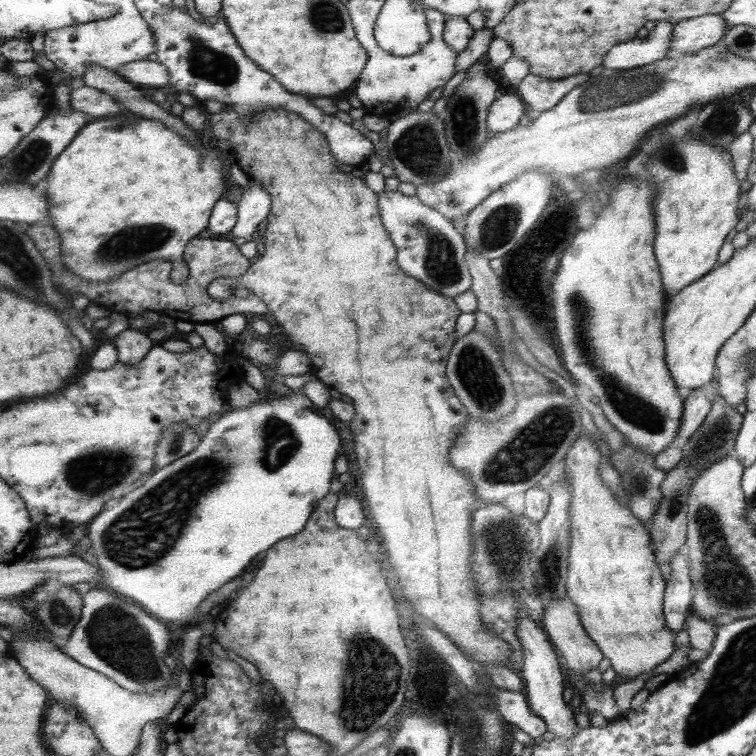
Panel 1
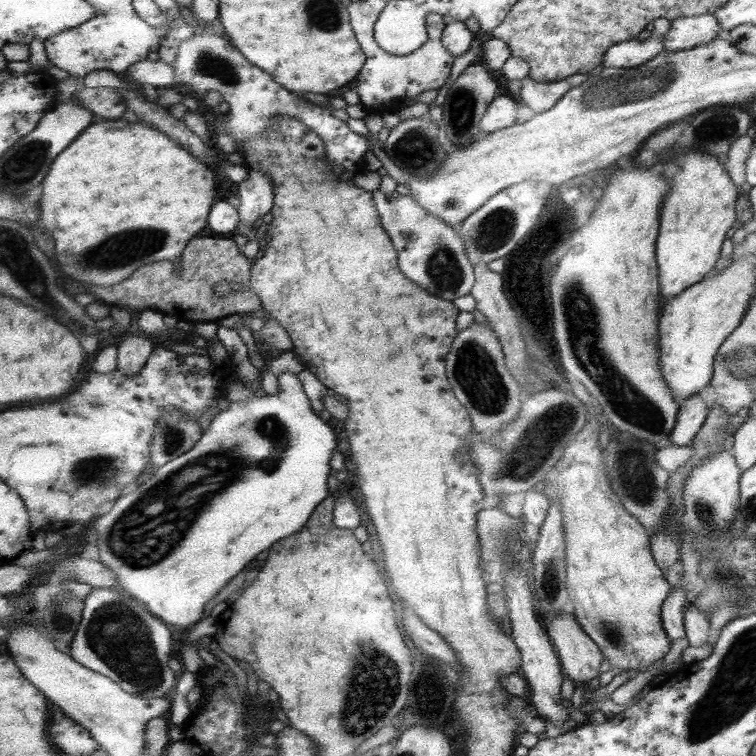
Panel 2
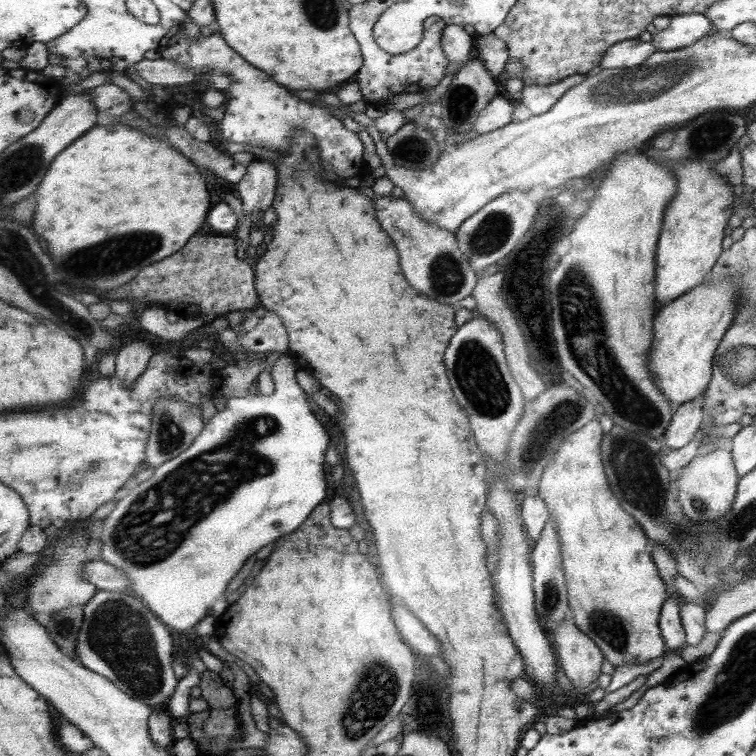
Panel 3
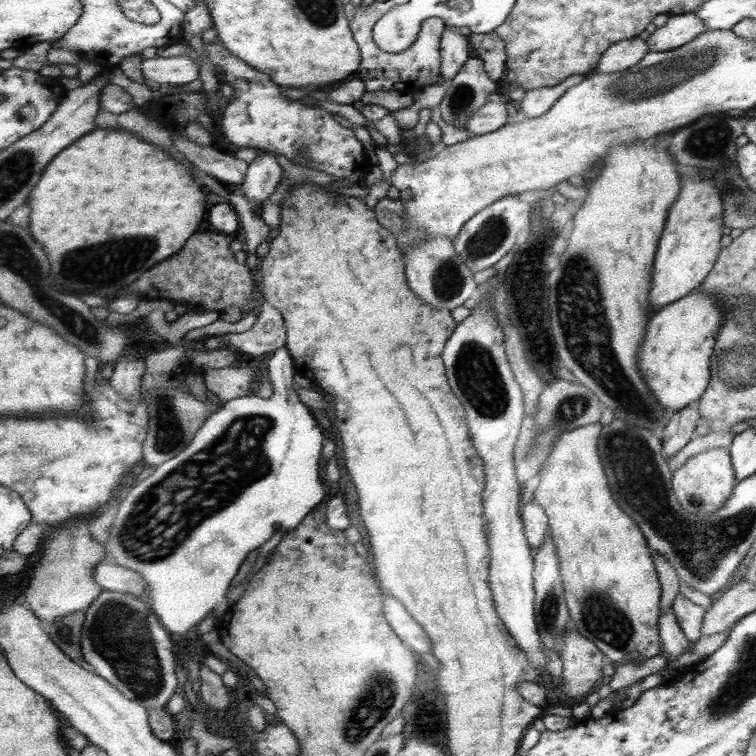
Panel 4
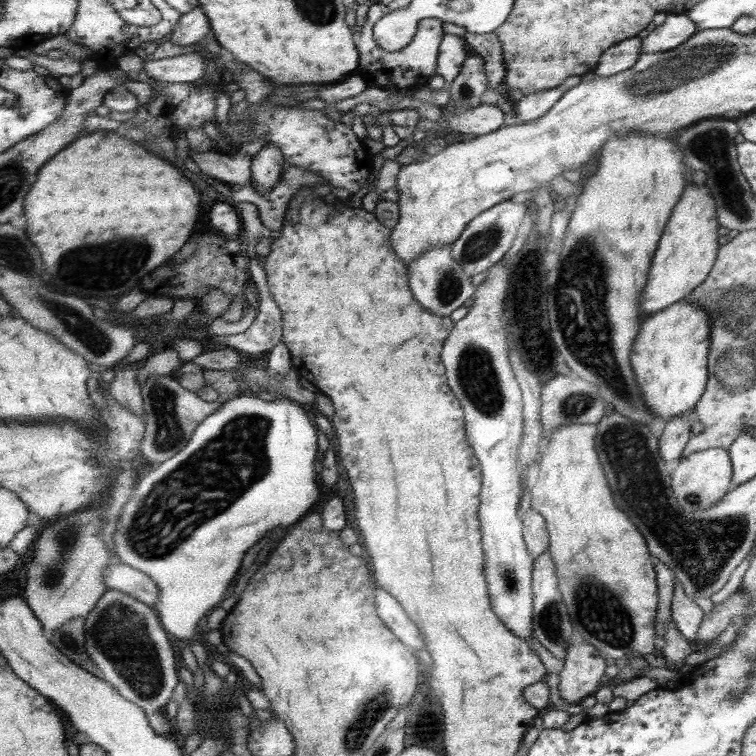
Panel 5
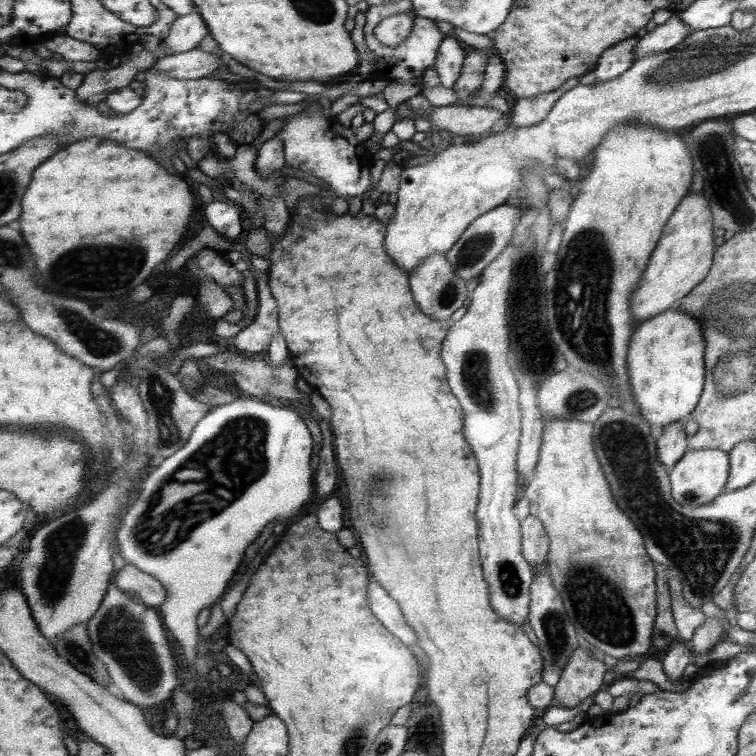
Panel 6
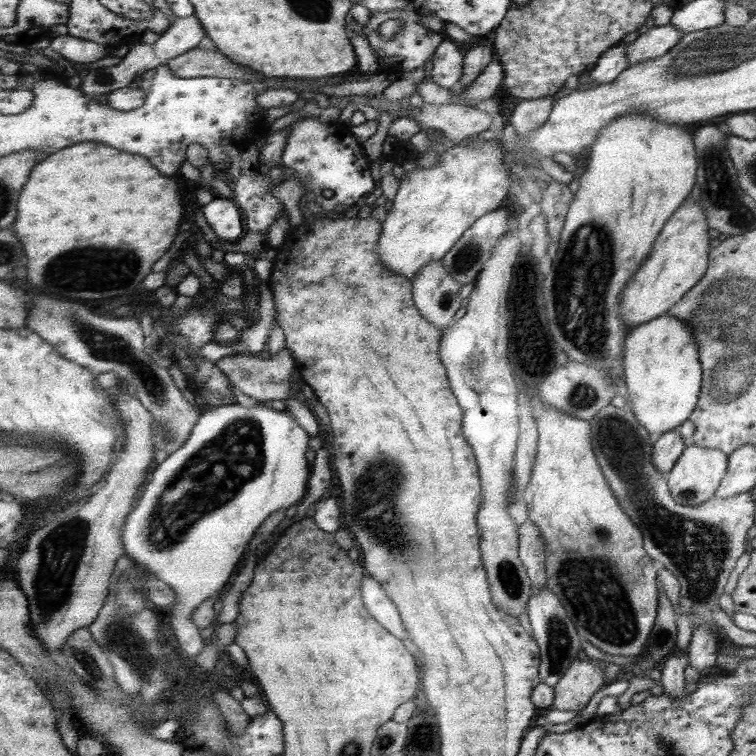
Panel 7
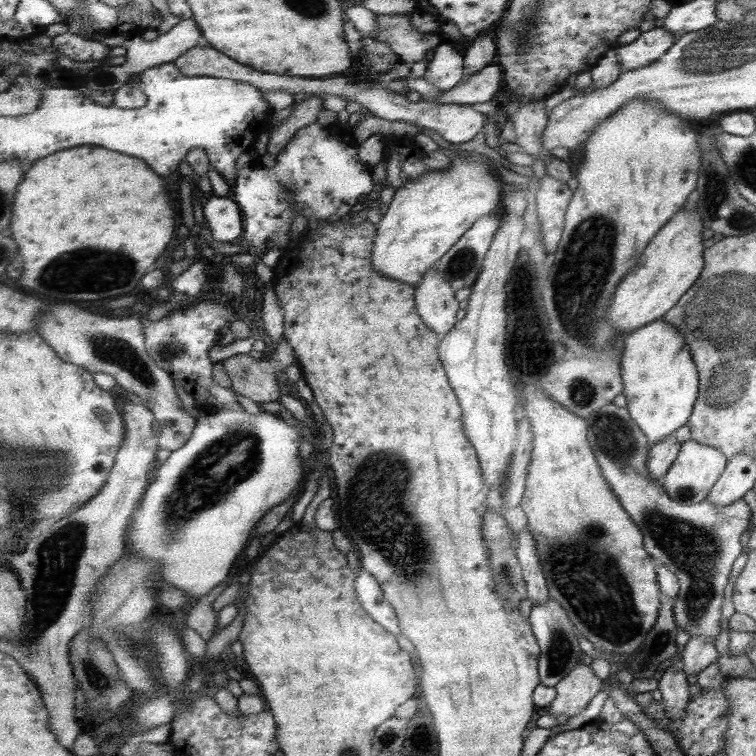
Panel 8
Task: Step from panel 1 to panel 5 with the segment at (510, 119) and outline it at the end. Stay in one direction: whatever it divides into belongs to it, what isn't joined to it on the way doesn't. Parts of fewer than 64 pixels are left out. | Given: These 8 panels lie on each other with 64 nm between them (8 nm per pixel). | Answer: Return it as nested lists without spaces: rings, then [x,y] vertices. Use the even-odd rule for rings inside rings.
[[[481,104],[476,108],[450,114],[441,108],[441,118],[448,123],[453,133],[475,134],[477,137],[496,132],[508,120],[499,106]]]

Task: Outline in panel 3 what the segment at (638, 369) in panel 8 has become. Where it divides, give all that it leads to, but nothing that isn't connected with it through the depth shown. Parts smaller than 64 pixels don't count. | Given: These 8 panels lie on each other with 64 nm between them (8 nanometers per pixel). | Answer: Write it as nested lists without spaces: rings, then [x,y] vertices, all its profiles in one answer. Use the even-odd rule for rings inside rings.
[[[721,280],[721,282],[702,283],[677,300],[660,306],[655,321],[653,321],[656,336],[654,336],[654,346],[652,346],[648,367],[651,370],[653,382],[661,388],[661,392],[665,393],[673,407],[677,408],[684,402],[696,400],[696,396],[707,389],[712,379],[715,350],[720,344],[721,337],[724,336],[729,326],[732,326],[735,301],[737,301],[737,295],[733,291],[731,282]]]

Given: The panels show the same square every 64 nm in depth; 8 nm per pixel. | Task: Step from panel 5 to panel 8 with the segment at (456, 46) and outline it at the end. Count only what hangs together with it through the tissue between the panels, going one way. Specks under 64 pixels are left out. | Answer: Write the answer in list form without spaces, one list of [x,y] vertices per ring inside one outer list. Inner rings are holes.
[[[445,39],[439,47],[432,52],[432,60],[429,62],[424,76],[434,87],[444,91],[455,88],[465,78],[464,53],[457,52],[450,44],[450,40]]]

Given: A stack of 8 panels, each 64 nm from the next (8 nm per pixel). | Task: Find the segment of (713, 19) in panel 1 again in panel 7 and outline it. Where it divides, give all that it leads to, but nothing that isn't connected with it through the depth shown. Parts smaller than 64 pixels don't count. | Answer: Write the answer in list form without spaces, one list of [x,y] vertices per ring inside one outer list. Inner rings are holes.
[[[673,23],[656,25],[628,44],[627,58],[631,65],[659,58],[667,54],[674,46],[680,44],[682,36]]]

